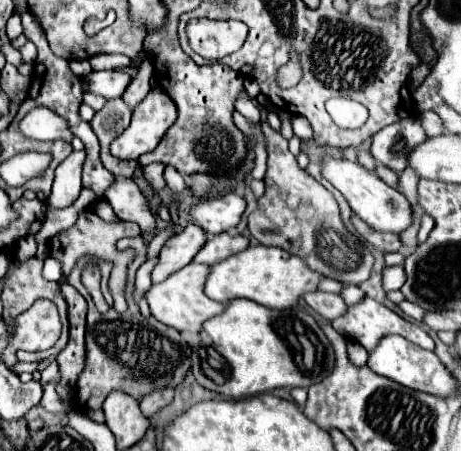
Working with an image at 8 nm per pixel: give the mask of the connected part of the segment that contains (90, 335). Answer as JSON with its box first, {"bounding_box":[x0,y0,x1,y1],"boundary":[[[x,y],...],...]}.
{"bounding_box":[67,237,191,409],"boundary":[[[141,237],[135,239],[121,239],[117,243],[117,249],[135,249],[135,259],[133,263],[129,263],[129,279],[125,285],[125,299],[127,299],[127,313],[123,313],[117,321],[105,321],[103,315],[97,311],[91,295],[87,293],[87,289],[81,283],[81,273],[86,265],[91,261],[87,256],[82,257],[75,265],[75,269],[71,271],[71,275],[67,277],[67,281],[87,299],[89,303],[89,313],[87,313],[87,365],[83,369],[83,375],[79,375],[77,381],[77,407],[79,409],[99,409],[101,403],[105,401],[105,397],[113,391],[125,391],[135,399],[141,399],[143,395],[155,391],[155,389],[163,389],[163,387],[177,387],[187,369],[191,367],[189,361],[189,345],[181,339],[179,331],[165,327],[163,323],[155,321],[155,327],[135,327],[139,323],[143,323],[143,317],[137,309],[137,305],[131,299],[133,287],[135,287],[135,271],[139,269],[139,265],[145,261],[145,243]]]}

